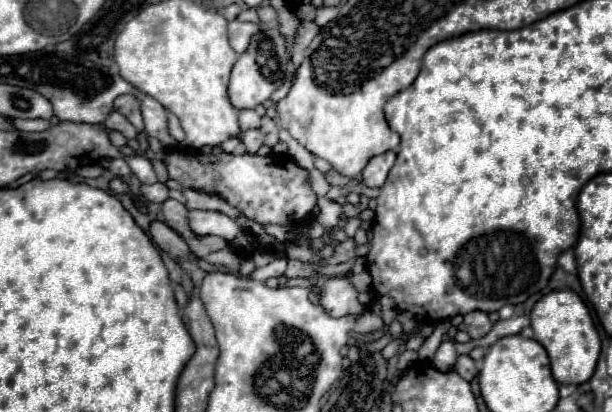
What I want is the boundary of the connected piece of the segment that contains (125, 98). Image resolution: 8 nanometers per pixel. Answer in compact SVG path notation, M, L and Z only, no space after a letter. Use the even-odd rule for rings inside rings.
M121 95L119 99L115 99L115 109L133 123L137 133L143 133L143 119L139 115L139 103L135 103L131 95Z

